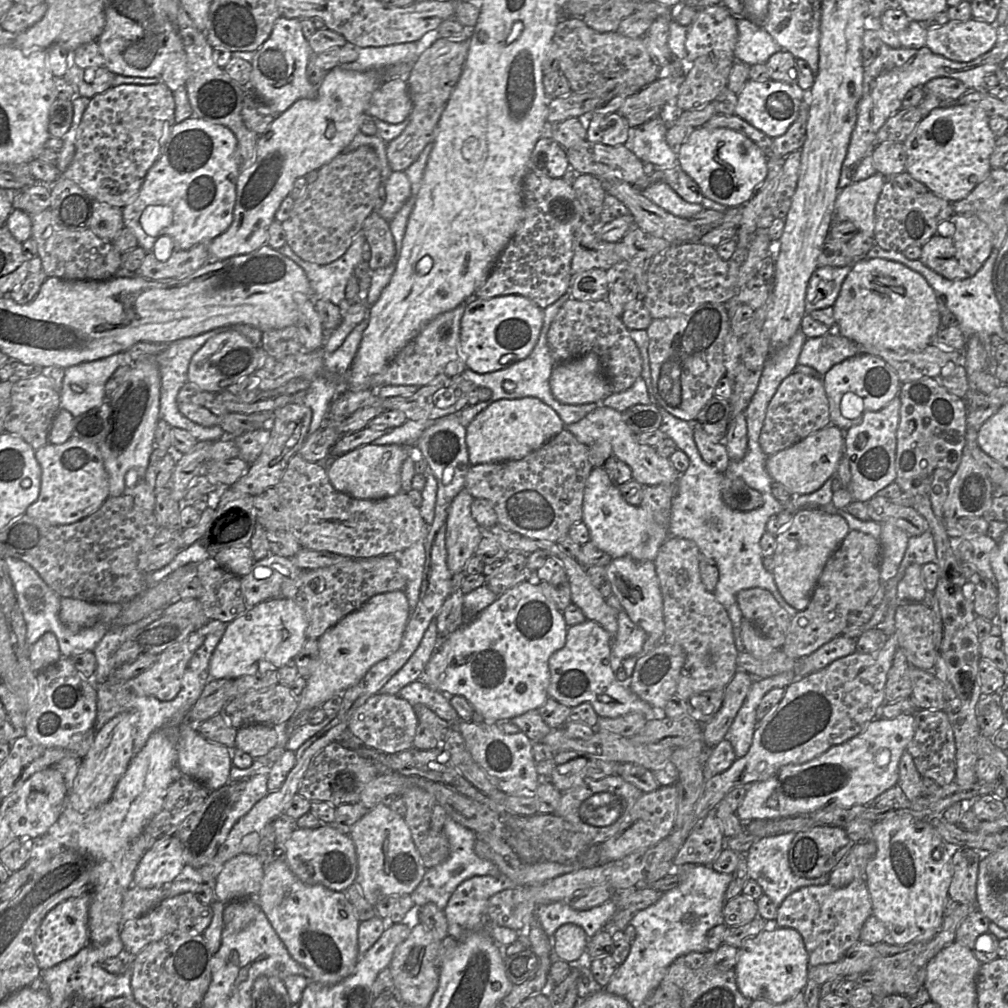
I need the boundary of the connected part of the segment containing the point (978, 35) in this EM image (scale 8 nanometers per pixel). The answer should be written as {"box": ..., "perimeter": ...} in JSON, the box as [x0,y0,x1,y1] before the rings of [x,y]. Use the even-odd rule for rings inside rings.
{"box":[926,17,1000,62],"perimeter":[[[971,17],[967,21],[949,20],[946,24],[927,30],[926,46],[934,54],[956,62],[970,62],[990,51],[999,39],[1000,29],[995,24]]]}

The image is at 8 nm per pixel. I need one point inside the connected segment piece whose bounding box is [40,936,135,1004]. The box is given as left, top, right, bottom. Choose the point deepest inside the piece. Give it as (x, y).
(83, 974)

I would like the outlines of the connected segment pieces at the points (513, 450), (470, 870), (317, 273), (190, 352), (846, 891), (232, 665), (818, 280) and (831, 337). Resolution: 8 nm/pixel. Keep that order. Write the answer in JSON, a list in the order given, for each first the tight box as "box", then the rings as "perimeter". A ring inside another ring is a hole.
[{"box":[466,398,564,465],"perimeter":[[[538,398],[500,399],[481,411],[466,427],[471,465],[520,460],[564,429],[557,413]]]},{"box":[411,816,501,910],"perimeter":[[[447,816],[443,829],[450,846],[448,858],[442,863],[428,868],[422,881],[411,894],[414,906],[421,907],[429,902],[444,910],[451,895],[466,879],[478,875],[498,877],[501,875],[498,867],[490,860],[479,857],[475,853],[476,833],[458,824]]]},{"box":[278,233,365,306],"perimeter":[[[359,233],[347,251],[339,259],[327,265],[302,260],[287,244],[278,251],[303,269],[309,280],[313,299],[328,300],[339,306],[345,299],[345,289],[349,279],[361,263],[365,241],[363,233]]]},{"box":[155,324,262,442],"perimeter":[[[236,324],[215,328],[208,332],[193,337],[182,338],[168,344],[168,347],[155,360],[160,373],[160,398],[159,398],[159,419],[164,420],[171,427],[188,431],[198,442],[216,441],[225,435],[220,426],[205,427],[186,418],[180,413],[176,403],[176,397],[180,388],[188,381],[188,367],[192,356],[211,338],[225,331],[237,331],[249,339],[255,346],[260,347],[262,341],[262,331],[246,324]]]},{"box":[775,878,873,967],"perimeter":[[[864,878],[836,888],[831,885],[810,885],[790,895],[777,908],[775,925],[795,929],[802,936],[809,955],[809,967],[839,961],[846,951],[860,940],[866,919],[873,914],[872,901]]]},{"box":[208,597,307,679],"perimeter":[[[283,597],[260,602],[227,624],[226,630],[212,653],[208,674],[210,679],[236,679],[251,674],[260,668],[279,669],[295,658],[307,640],[307,620],[302,608],[293,600]]]},{"box":[805,265,851,314],"perimeter":[[[851,265],[817,267],[808,283],[805,297],[805,314],[832,307],[851,269]]]},{"box":[798,326,864,376],"perimeter":[[[836,326],[830,332],[805,341],[798,358],[798,365],[814,368],[820,376],[824,376],[829,369],[856,355],[864,354],[858,351],[857,343],[841,336]]]}]

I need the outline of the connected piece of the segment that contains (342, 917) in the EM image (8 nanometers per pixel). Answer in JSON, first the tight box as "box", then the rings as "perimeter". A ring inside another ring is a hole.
{"box":[256,859,360,985],"perimeter":[[[274,859],[269,864],[264,866],[264,874],[260,890],[256,896],[256,901],[293,959],[303,965],[311,973],[310,981],[314,981],[323,985],[335,985],[347,978],[354,971],[356,963],[359,959],[358,929],[360,921],[357,919],[354,907],[344,892],[333,891],[323,885],[305,884],[292,873],[284,859]]]}

